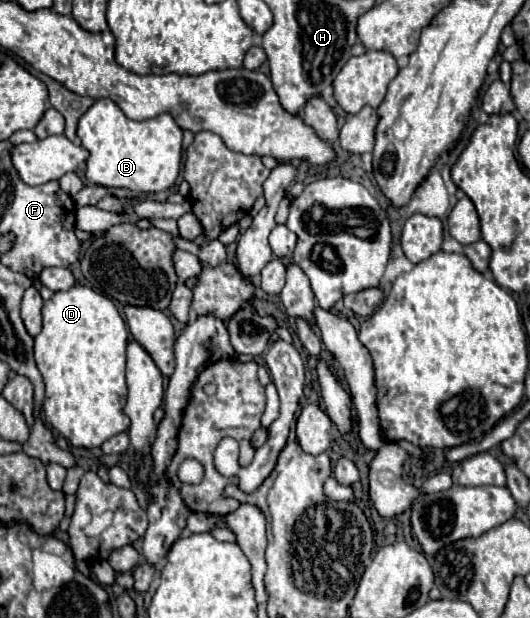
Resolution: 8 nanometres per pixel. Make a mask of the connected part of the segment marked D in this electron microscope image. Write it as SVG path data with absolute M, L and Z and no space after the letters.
M75 284L45 302L43 328L35 336L35 362L47 386L43 412L73 446L95 448L129 428L129 418L123 414L127 338L117 306L87 286Z

